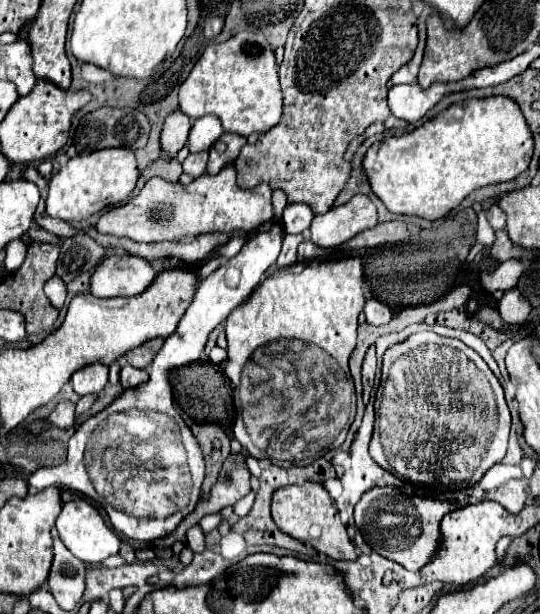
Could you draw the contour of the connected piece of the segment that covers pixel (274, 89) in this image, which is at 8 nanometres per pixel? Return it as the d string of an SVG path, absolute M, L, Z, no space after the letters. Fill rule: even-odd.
M241 31L223 43L211 43L195 67L191 69L189 77L183 81L179 89L179 109L189 115L191 119L199 119L203 115L217 115L225 131L251 135L251 133L265 133L279 121L281 117L281 89L277 79L277 63L271 45L267 43L265 35L259 31Z

